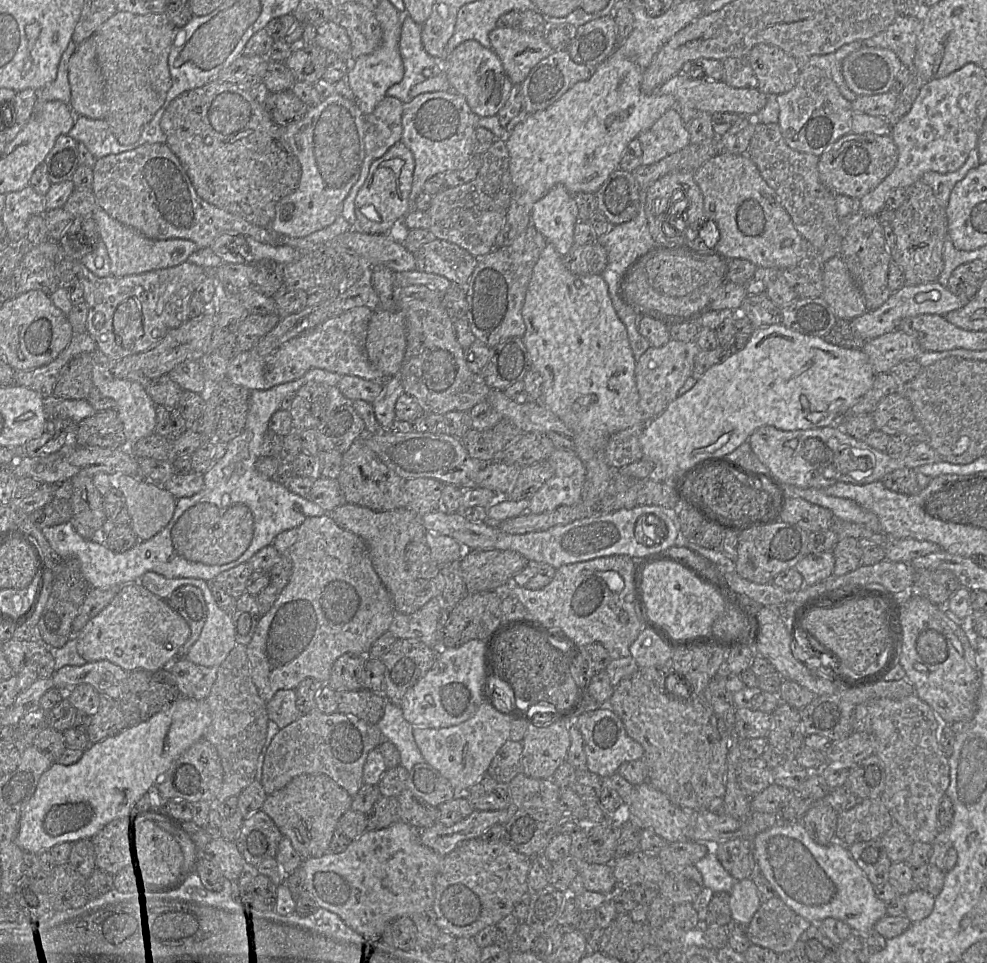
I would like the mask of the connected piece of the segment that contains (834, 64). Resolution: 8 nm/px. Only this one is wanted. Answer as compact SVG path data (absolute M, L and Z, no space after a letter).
M854 41L840 47L835 52L825 55L812 55L807 61L799 61L800 72L803 68L814 66L823 70L838 86L841 95L848 101L854 101L858 96L846 84L842 73L842 62L852 52L863 46L863 41Z

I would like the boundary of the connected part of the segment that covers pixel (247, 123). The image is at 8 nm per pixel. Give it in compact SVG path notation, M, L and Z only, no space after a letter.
M213 79L200 88L180 94L166 108L160 126L166 136L166 144L179 158L198 196L253 225L270 228L278 202L299 186L301 165L284 139L283 128L273 122L250 91L234 84Z

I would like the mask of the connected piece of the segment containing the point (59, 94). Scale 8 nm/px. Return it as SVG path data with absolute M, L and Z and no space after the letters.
M71 40L61 56L56 79L38 90L38 102L58 100L70 105L71 88L68 79L68 63L77 45Z

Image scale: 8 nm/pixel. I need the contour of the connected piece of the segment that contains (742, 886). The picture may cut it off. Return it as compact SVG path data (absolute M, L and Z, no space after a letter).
M752 878L737 880L730 891L731 921L747 926L761 905Z

